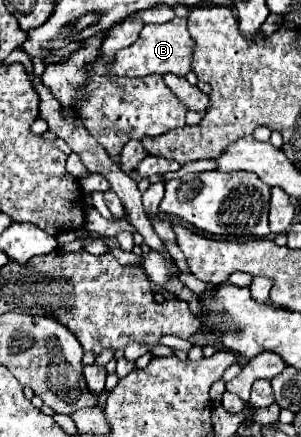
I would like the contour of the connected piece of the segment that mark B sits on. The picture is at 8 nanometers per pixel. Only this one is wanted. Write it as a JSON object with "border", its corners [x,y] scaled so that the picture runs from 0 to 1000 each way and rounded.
{"border":[[[581,41],[555,55],[488,55],[462,78],[462,92],[429,110],[409,110],[382,124],[382,137],[342,160],[369,174],[495,174],[495,169],[581,169],[615,174],[635,160],[635,124],[641,124],[641,92],[621,69],[615,41]]]}

